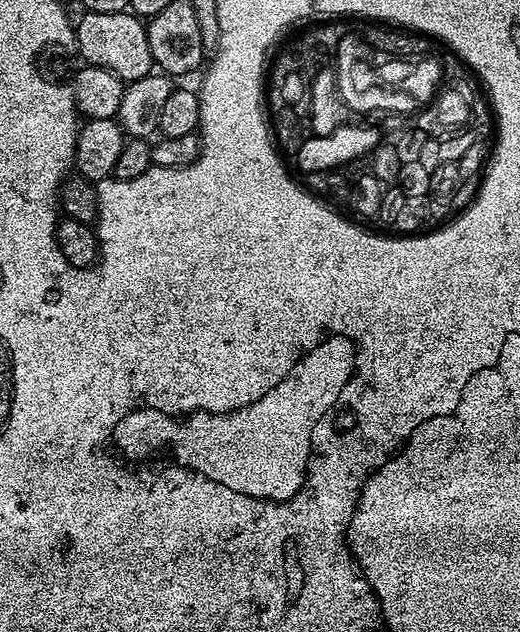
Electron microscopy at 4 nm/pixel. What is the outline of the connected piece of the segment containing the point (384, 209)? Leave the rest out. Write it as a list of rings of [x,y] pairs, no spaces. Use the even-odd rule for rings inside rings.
[[[465,64],[464,72],[466,77],[464,81],[458,80],[453,83],[456,88],[464,88],[466,92],[466,86],[468,87],[468,94],[470,94],[470,104],[468,104],[468,114],[462,122],[442,130],[442,132],[428,132],[422,128],[422,116],[426,112],[422,112],[426,106],[434,106],[436,104],[436,99],[433,96],[428,96],[424,100],[422,106],[414,108],[410,116],[394,116],[394,114],[370,114],[368,120],[364,124],[368,124],[369,130],[372,130],[376,134],[376,140],[374,144],[368,148],[368,162],[364,164],[364,168],[356,168],[355,166],[350,166],[348,168],[340,168],[338,176],[334,178],[332,174],[328,176],[312,176],[312,180],[309,182],[309,186],[306,189],[309,193],[315,193],[319,197],[320,201],[329,204],[337,214],[340,215],[344,220],[348,220],[348,224],[351,225],[355,230],[359,230],[361,233],[367,233],[368,236],[375,238],[382,238],[384,240],[410,240],[417,237],[431,237],[435,233],[441,234],[444,230],[449,228],[449,226],[454,226],[458,217],[465,212],[467,209],[473,209],[473,205],[478,205],[479,197],[486,191],[486,178],[489,177],[490,170],[494,169],[493,158],[499,152],[499,147],[502,146],[502,136],[501,130],[503,130],[504,123],[502,117],[500,117],[500,112],[492,104],[492,100],[489,98],[487,92],[488,83],[486,83],[484,77],[473,64]]]

